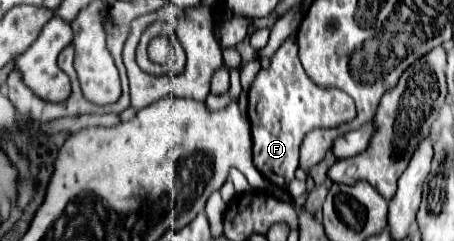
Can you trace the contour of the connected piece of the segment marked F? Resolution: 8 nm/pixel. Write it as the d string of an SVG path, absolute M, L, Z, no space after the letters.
M288 37L280 45L280 49L270 57L270 67L260 69L260 73L256 75L254 87L250 87L248 93L248 117L252 123L252 139L254 139L254 167L268 181L284 189L294 179L294 171L298 169L298 147L304 135L316 127L338 127L342 123L348 123L356 117L356 109L354 109L354 101L344 91L316 89L316 85L308 81L308 75L304 73L304 69L300 69L296 37Z

